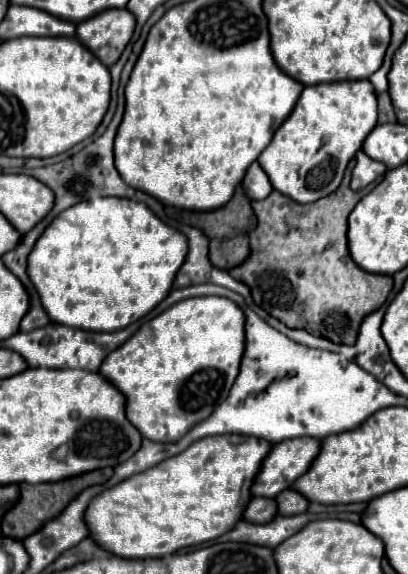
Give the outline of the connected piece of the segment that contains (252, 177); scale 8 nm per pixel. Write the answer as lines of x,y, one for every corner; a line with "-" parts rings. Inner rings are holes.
253,162
247,172
245,172
245,178
243,178
243,188
245,188
245,194
251,198
251,200
263,200
271,194
271,182
267,178
267,174
263,172
263,168
259,166
259,162

